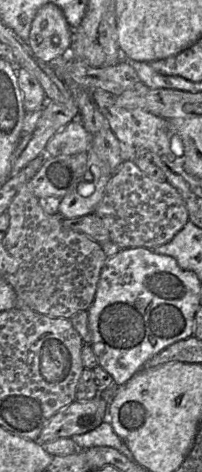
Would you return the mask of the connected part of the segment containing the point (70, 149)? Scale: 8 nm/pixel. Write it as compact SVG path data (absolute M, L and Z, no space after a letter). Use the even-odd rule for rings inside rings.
M73 120L58 131L45 147L46 157L75 155L92 148L93 134L79 120Z

